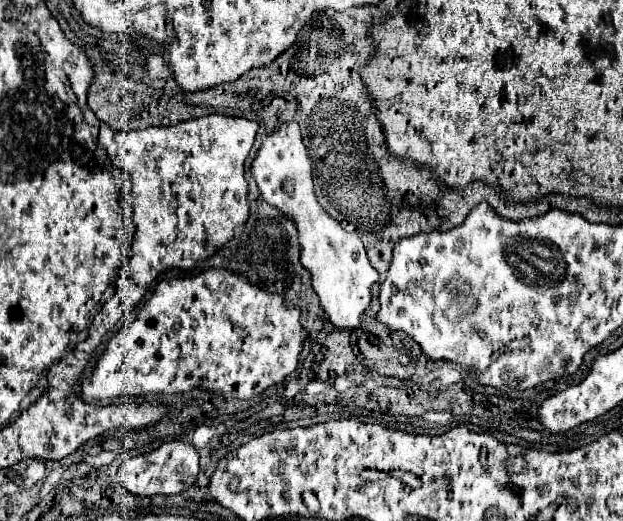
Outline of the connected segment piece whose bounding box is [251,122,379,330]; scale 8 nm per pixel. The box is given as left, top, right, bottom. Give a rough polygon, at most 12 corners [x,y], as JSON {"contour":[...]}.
{"contour":[[297,122],[251,162],[263,200],[297,222],[329,322],[357,328],[379,274],[317,204]]}

